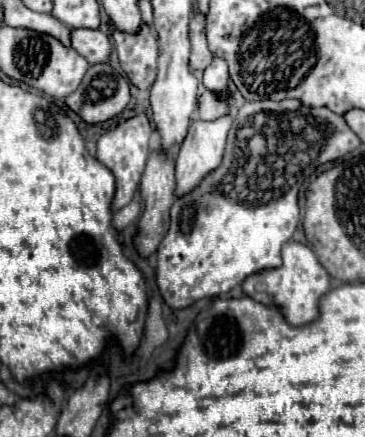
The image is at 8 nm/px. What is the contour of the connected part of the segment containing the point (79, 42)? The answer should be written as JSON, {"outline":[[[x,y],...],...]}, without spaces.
{"outline":[[[73,29],[71,45],[91,65],[109,63],[109,57],[111,57],[111,41],[99,29],[97,31],[93,31],[93,29]]]}

